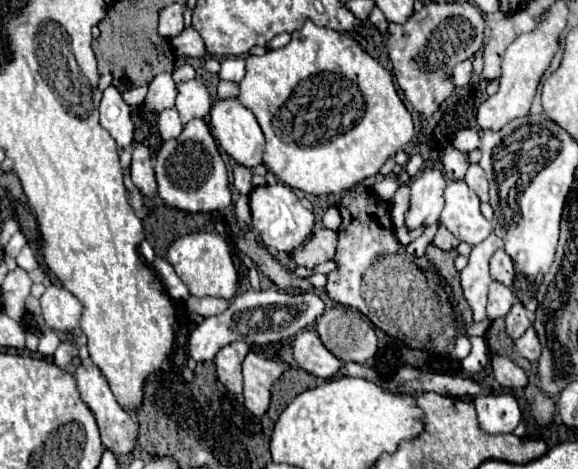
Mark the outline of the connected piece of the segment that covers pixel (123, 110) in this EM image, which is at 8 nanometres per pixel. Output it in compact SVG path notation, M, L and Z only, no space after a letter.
M109 85L105 89L99 111L101 111L101 125L111 133L119 149L131 147L133 131L135 131L133 121L131 121L131 109L123 101L123 95L115 85Z

